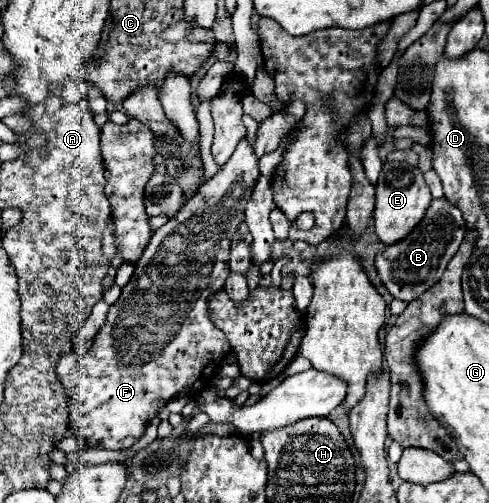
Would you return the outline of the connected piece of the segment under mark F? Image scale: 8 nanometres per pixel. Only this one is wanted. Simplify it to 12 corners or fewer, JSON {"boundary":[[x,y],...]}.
{"boundary":[[259,158],[165,226],[71,370],[69,420],[127,450],[231,346],[209,302]]}

